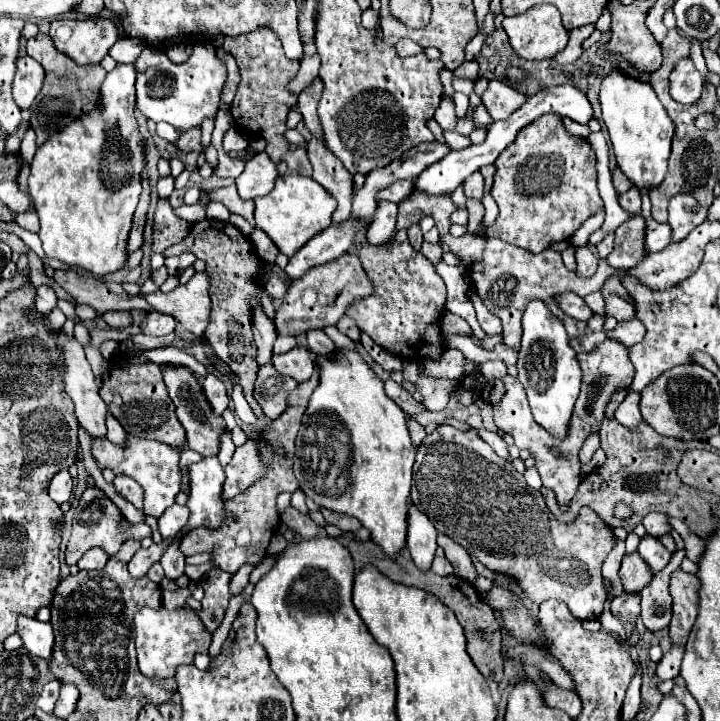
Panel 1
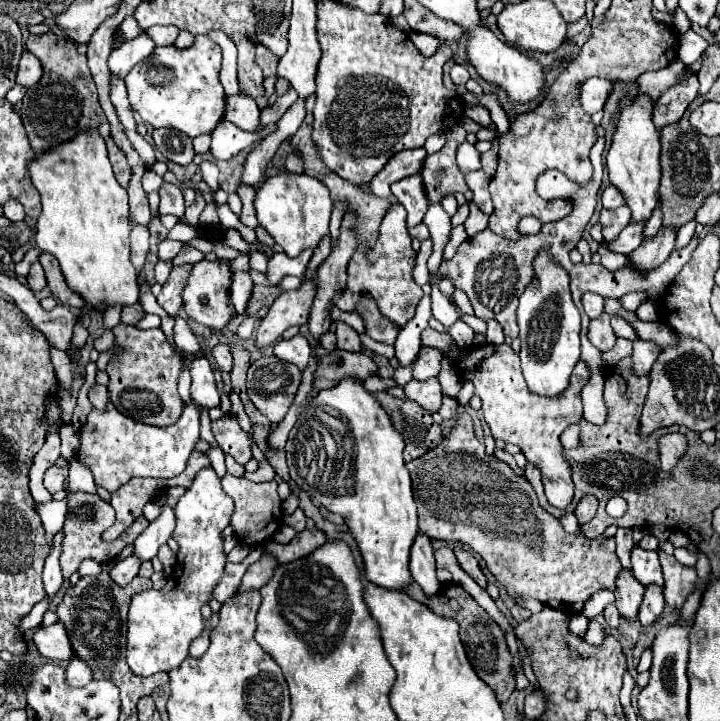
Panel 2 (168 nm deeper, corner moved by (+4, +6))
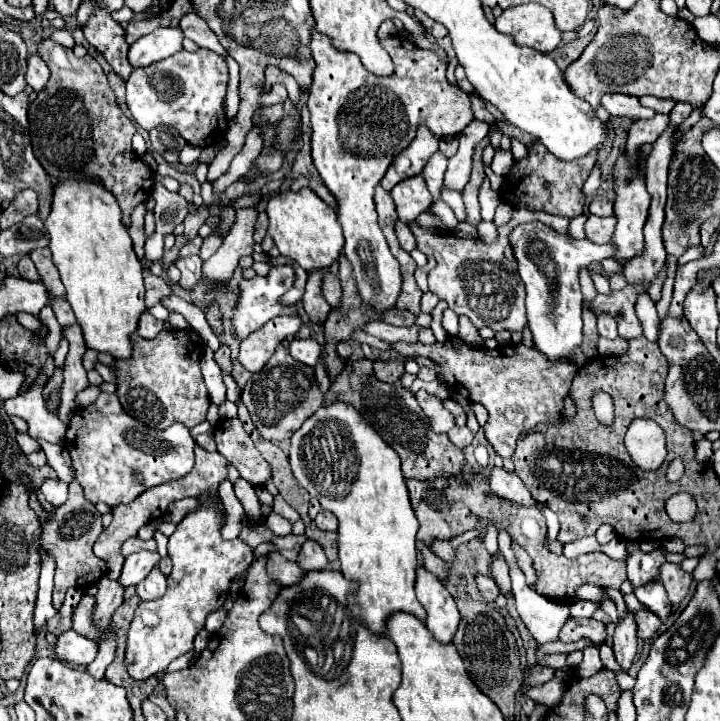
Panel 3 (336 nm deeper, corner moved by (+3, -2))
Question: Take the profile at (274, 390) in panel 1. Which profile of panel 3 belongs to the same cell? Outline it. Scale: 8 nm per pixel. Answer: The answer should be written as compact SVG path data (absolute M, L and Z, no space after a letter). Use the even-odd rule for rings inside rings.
M278 346L266 366L250 376L242 390L242 400L248 406L248 412L258 432L266 440L278 442L288 440L302 426L302 422L322 406L324 396L316 386L314 368L296 362L284 346Z

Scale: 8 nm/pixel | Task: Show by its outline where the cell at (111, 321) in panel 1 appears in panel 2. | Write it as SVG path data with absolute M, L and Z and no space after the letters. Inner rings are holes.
M137 302L137 304L133 304L133 306L123 308L123 312L121 312L121 322L123 322L123 324L137 326L137 322L139 322L143 316L145 316L145 310L143 310L141 304Z

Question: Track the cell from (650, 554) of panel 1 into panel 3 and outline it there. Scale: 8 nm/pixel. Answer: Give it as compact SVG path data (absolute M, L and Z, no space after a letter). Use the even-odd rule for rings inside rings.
M656 580L656 584L648 584L648 588L636 588L634 590L636 598L648 606L654 614L658 614L662 620L666 620L670 616L670 600L668 600L668 594L664 592L664 586L660 584L660 580Z

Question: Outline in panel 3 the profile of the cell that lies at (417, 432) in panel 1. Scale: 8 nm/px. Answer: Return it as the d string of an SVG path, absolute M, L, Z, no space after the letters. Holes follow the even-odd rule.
M360 358L344 368L340 376L332 382L332 388L324 396L324 404L332 404L336 400L348 402L358 408L364 420L374 426L374 430L382 436L386 444L390 444L400 460L404 478L430 480L436 476L456 476L462 472L464 454L458 446L454 446L446 434L434 434L428 424L428 416L424 416L412 392L408 392L402 384L382 384L372 378L372 362Z

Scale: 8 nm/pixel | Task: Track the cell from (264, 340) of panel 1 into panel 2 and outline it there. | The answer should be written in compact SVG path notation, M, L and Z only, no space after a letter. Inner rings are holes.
M235 272L233 274L231 302L233 302L233 306L235 306L235 310L239 314L243 314L245 308L247 308L247 302L249 302L249 296L251 296L251 288L253 288L253 282L251 282L249 272Z

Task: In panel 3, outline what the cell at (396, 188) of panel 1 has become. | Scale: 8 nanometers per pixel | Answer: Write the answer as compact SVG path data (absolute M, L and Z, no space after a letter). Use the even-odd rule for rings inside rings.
M412 176L402 180L392 188L392 198L396 202L398 216L404 224L410 224L416 220L418 214L426 212L432 206L432 196L426 188L426 182L422 176Z

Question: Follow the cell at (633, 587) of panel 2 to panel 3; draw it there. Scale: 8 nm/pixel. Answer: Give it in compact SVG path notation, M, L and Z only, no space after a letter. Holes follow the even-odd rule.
M626 610L626 614L618 620L616 624L616 632L614 632L614 656L618 660L618 664L628 670L634 654L636 654L636 644L638 644L638 632L636 632L636 620L632 616L632 612Z

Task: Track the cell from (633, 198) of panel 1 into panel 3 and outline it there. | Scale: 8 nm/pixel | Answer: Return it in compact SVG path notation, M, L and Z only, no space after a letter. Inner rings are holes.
M596 196L592 202L590 202L590 214L596 214L596 216L612 216L614 214L614 204L602 196Z

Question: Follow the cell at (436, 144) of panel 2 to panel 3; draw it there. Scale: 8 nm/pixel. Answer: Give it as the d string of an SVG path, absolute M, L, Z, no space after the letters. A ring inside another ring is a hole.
M436 152L436 154L428 160L426 170L424 170L424 174L422 174L424 180L426 180L426 184L428 184L428 190L432 192L432 198L434 198L434 200L440 200L446 164L448 164L448 158L446 158L442 152Z

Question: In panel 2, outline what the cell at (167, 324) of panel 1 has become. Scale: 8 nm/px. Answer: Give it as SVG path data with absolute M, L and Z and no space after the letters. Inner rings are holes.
M193 264L173 266L167 282L163 284L161 294L157 296L157 302L159 302L171 316L177 316L177 312L179 312L179 308L181 308L181 304L183 304L181 292L183 292L183 288L187 286L187 278L189 278L191 268L193 268Z

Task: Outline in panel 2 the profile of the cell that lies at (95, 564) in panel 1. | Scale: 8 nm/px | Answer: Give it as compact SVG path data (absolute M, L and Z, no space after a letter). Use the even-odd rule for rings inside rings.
M83 560L81 568L79 568L79 576L97 576L101 572L101 564L97 564L95 560Z

